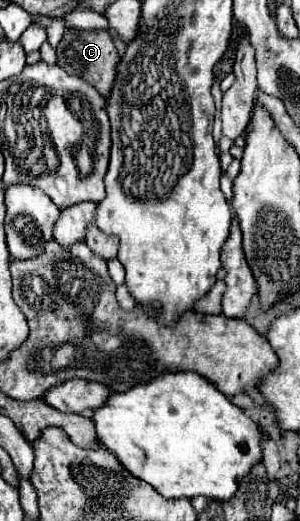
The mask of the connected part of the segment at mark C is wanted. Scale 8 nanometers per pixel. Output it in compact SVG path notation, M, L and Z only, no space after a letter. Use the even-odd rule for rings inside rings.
M68 28L60 44L56 46L56 56L58 56L58 66L62 66L68 74L78 74L86 78L86 82L90 82L104 98L106 94L110 94L110 86L114 84L114 66L118 64L120 56L108 32L104 30L88 32L88 30Z

